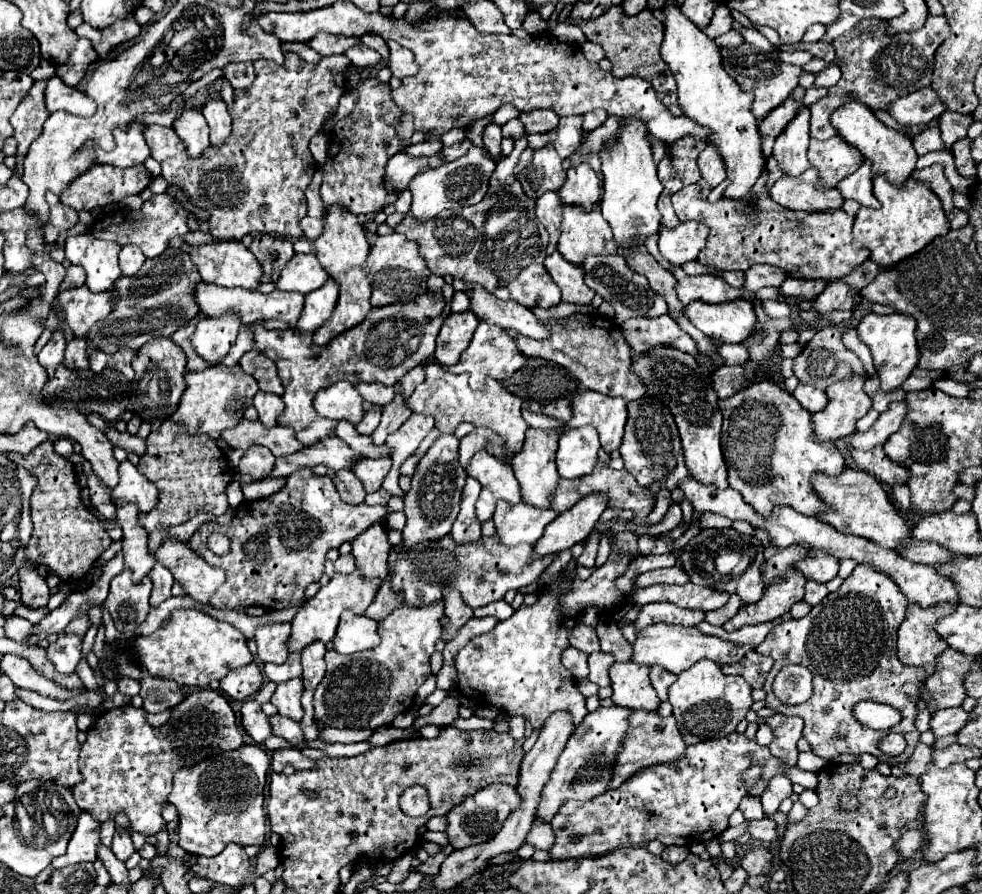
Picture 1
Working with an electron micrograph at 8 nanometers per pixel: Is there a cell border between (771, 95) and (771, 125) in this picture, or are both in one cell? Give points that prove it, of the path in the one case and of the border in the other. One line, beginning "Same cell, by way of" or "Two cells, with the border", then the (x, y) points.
Two cells, with the border (757, 121), (762, 121), (772, 110), (774, 110), (774, 108), (781, 106), (782, 102), (785, 102), (789, 98), (789, 95), (791, 95)

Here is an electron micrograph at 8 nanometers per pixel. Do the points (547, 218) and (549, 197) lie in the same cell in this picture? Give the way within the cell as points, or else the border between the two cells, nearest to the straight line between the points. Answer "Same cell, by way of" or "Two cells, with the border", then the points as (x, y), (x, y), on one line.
Same cell, by way of (546, 208)

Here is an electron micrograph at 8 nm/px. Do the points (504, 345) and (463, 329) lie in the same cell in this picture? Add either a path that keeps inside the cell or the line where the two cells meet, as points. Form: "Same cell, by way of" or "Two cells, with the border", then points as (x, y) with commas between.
Two cells, with the border (445, 367), (456, 365), (459, 362), (462, 352), (465, 352), (466, 348), (470, 345), (474, 332), (480, 325), (480, 321)

